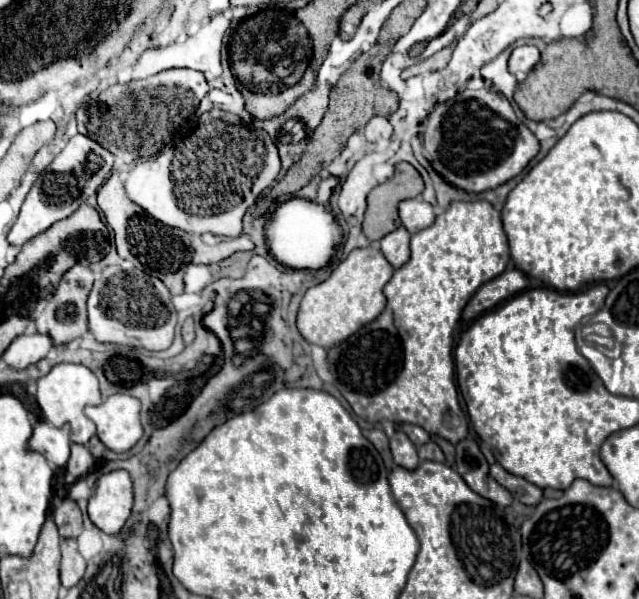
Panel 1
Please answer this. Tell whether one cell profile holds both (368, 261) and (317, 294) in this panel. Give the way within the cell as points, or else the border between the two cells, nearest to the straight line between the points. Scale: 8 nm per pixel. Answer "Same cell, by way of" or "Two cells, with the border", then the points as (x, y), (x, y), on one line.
Same cell, by way of (351, 286)

